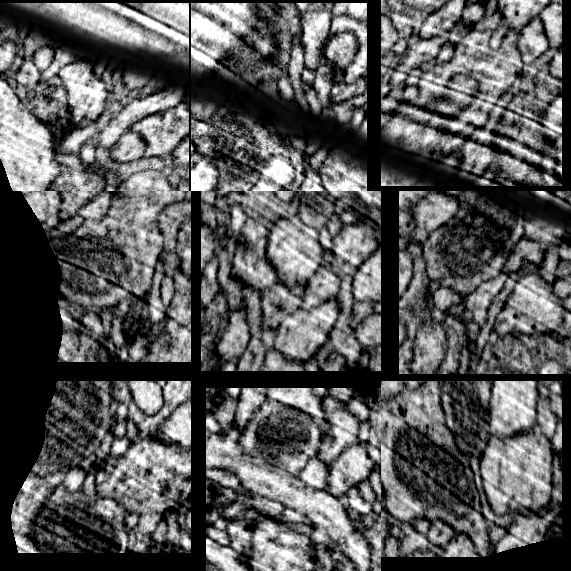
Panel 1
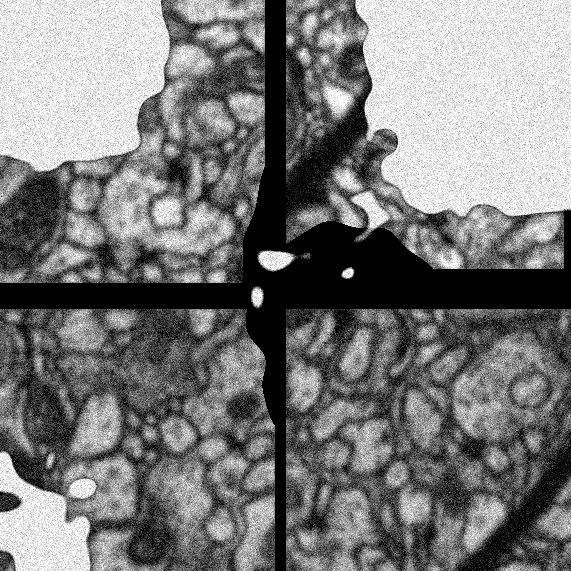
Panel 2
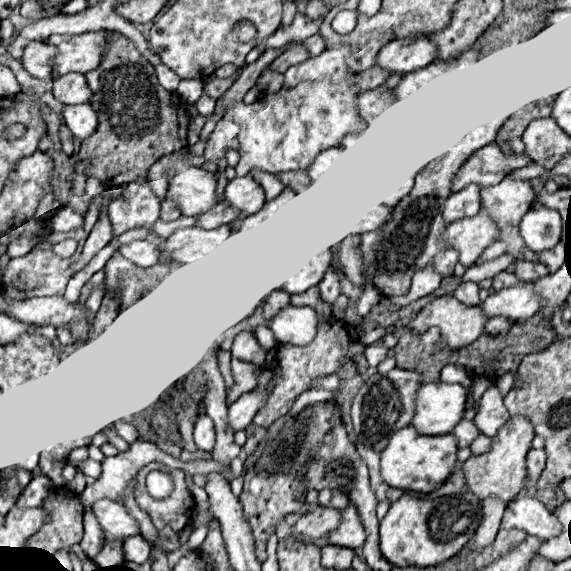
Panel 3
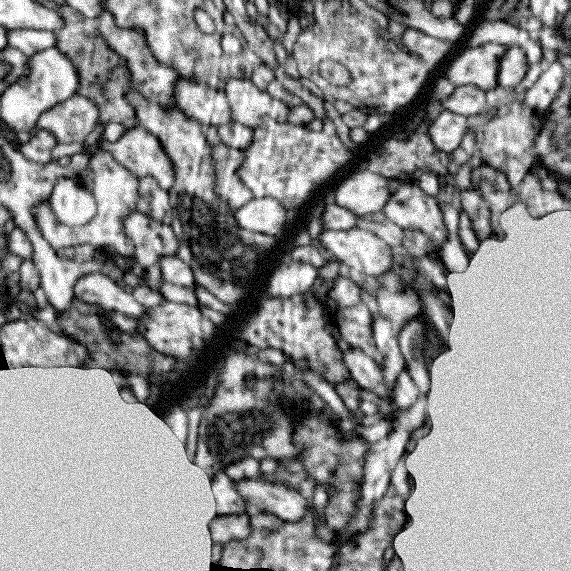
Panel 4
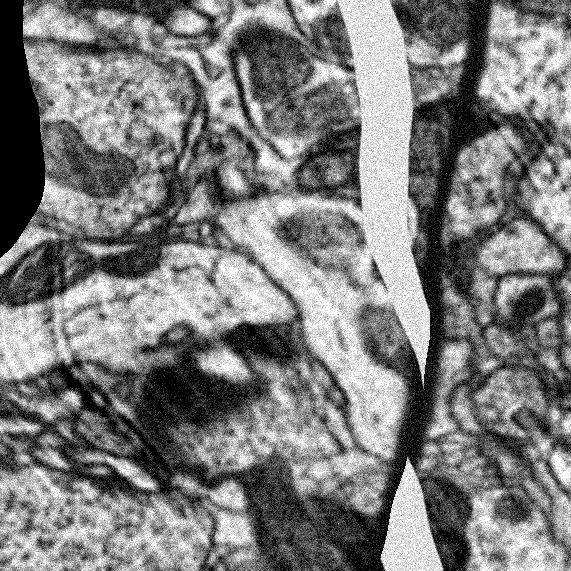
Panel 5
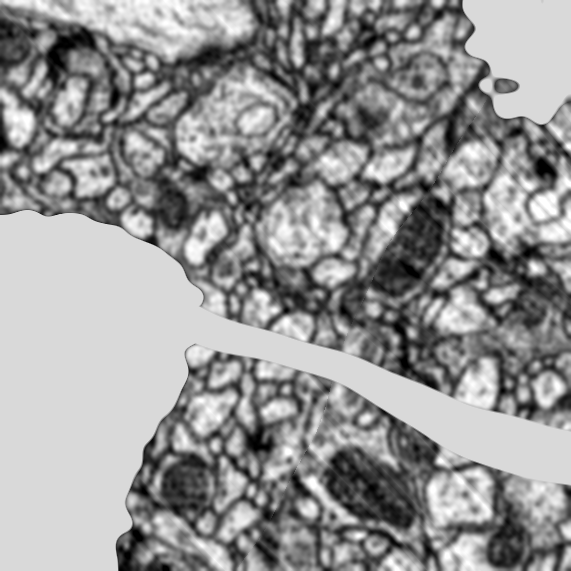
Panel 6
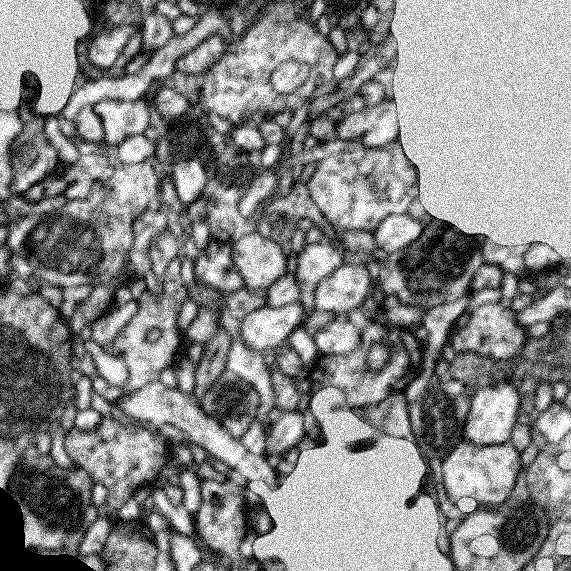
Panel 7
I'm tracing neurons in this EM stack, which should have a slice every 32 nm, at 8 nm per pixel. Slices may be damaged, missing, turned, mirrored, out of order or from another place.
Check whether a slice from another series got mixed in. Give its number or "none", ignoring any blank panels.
5

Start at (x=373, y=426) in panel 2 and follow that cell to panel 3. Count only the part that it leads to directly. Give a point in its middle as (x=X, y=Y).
(x=81, y=54)

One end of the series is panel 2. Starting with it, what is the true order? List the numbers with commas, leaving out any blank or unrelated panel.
2, 6, 1, 7, 4, 3

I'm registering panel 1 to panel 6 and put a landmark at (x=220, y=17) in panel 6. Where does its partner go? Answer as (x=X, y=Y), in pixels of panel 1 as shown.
(x=247, y=36)

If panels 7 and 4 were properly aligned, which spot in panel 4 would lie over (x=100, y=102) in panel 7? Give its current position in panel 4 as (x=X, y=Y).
(x=503, y=45)

